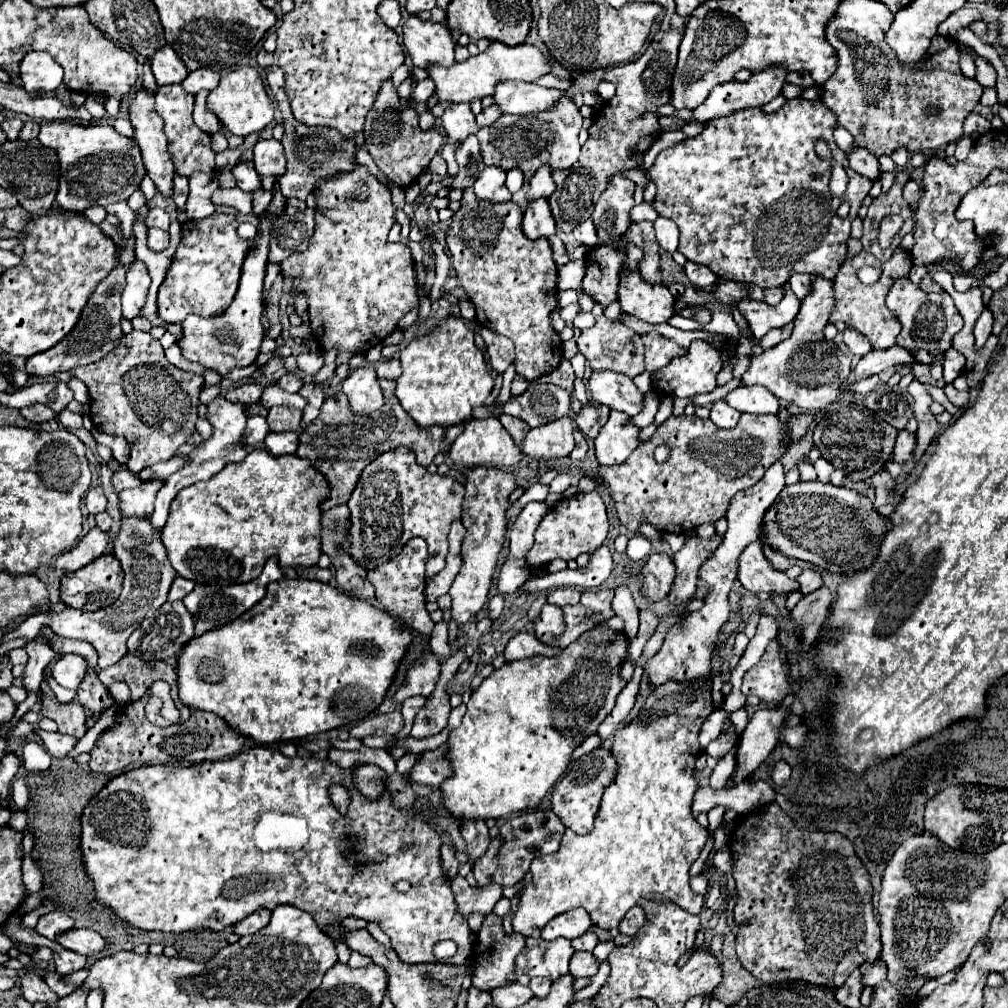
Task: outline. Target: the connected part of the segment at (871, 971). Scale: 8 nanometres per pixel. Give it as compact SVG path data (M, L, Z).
M880 962L862 966L860 974L862 974L860 982L862 982L864 988L876 988L886 978L886 970L884 970L884 966L880 966Z

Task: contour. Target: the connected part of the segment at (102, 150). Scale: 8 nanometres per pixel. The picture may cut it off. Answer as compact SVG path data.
M42 122L38 140L56 150L60 158L60 188L56 202L64 210L84 212L90 206L108 206L128 200L146 174L140 148L134 140L120 136L112 126L80 126L72 122Z

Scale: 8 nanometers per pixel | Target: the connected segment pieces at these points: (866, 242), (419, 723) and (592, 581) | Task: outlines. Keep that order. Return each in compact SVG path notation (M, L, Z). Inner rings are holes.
M898 168L896 170L896 180L894 180L894 186L890 188L890 192L888 194L880 194L868 206L868 216L864 218L862 246L864 246L866 252L874 254L880 262L886 262L894 254L894 248L898 248L898 240L902 240L902 238L894 238L894 242L892 242L892 246L888 250L880 248L880 244L878 244L878 228L880 228L880 222L882 222L884 216L888 216L888 214L902 214L904 226L898 232L898 236L906 236L908 232L912 232L912 226L914 226L912 208L910 208L908 202L904 202L902 194L900 194L900 190L908 182L908 178L910 178L910 174L904 168Z
M460 646L458 652L454 656L450 656L448 664L442 664L442 674L440 674L440 682L438 682L436 690L426 700L426 706L414 718L414 726L412 726L412 732L410 732L412 738L434 736L446 726L448 714L450 714L450 702L448 702L446 684L452 678L450 670L458 670L460 662L464 662L464 660L466 660L466 650L464 650L464 646Z
M600 546L594 554L590 554L590 560L584 568L576 570L564 570L554 574L544 574L540 578L532 576L526 584L526 592L544 592L550 588L562 588L562 586L576 586L576 588L596 588L600 586L612 570L612 556L606 546Z

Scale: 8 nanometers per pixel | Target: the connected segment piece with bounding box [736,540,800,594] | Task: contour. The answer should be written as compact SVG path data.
M756 540L744 548L738 558L736 580L750 592L770 592L770 594L790 594L800 588L796 580L790 580L784 572L772 570L762 554L762 542Z

